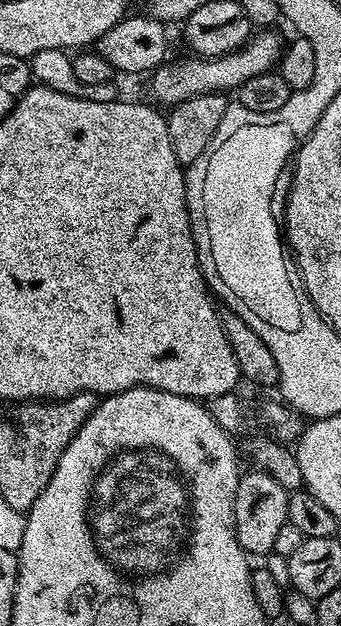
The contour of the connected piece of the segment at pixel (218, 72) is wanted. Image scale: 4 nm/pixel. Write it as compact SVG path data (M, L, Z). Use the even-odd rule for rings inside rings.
M276 30L253 31L243 48L221 56L191 58L192 60L176 60L173 64L171 62L161 64L155 72L151 73L149 79L152 80L148 84L149 90L152 91L153 98L151 97L151 99L157 105L175 106L202 94L210 94L211 92L228 94L240 88L242 82L250 82L250 78L255 78L257 74L273 71L279 65L285 41L280 40L279 34L272 31Z

